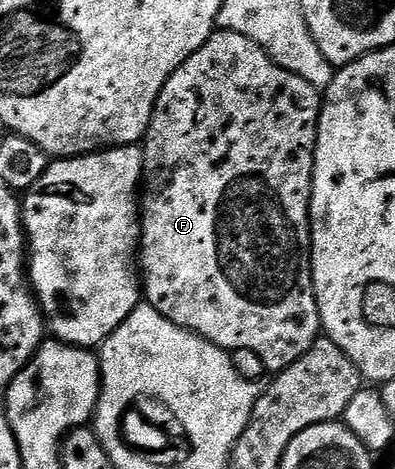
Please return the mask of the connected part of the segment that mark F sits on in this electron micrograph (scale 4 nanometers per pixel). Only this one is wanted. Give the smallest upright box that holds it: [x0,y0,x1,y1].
[139,30,322,372]

